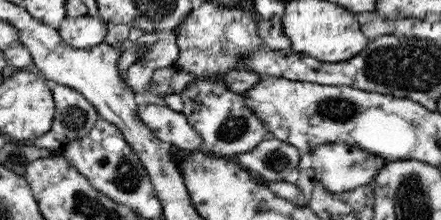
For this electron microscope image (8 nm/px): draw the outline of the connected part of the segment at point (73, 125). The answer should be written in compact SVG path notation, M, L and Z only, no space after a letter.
M47 81L55 100L55 119L51 129L32 140L31 146L48 149L52 156L63 155L65 148L76 139L85 137L99 117L98 111L78 91Z

